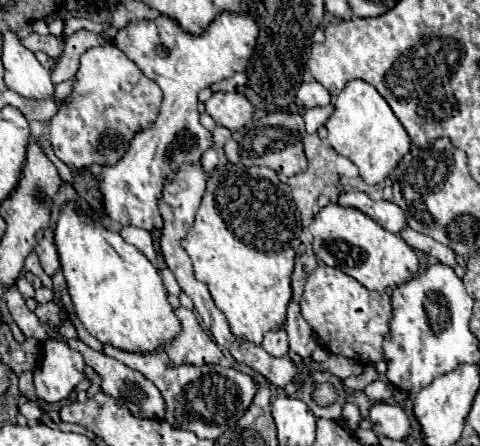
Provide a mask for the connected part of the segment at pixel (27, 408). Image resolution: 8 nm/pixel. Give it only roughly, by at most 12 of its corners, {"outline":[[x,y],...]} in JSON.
{"outline":[[32,400],[20,404],[20,412],[30,424],[44,416],[42,408]]}

